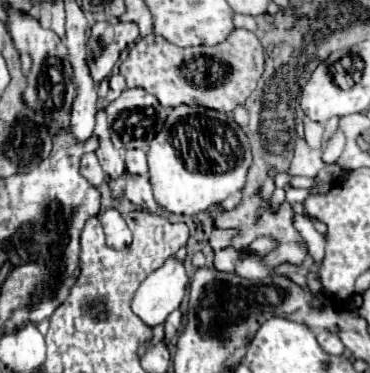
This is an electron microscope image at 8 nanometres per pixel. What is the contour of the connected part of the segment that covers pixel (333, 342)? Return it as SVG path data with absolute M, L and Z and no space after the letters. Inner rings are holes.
M321 330L321 332L317 332L317 342L319 342L319 346L327 352L327 354L343 354L345 352L345 346L343 346L343 342L339 340L339 336L337 334L333 334L333 332L329 332L329 330Z

